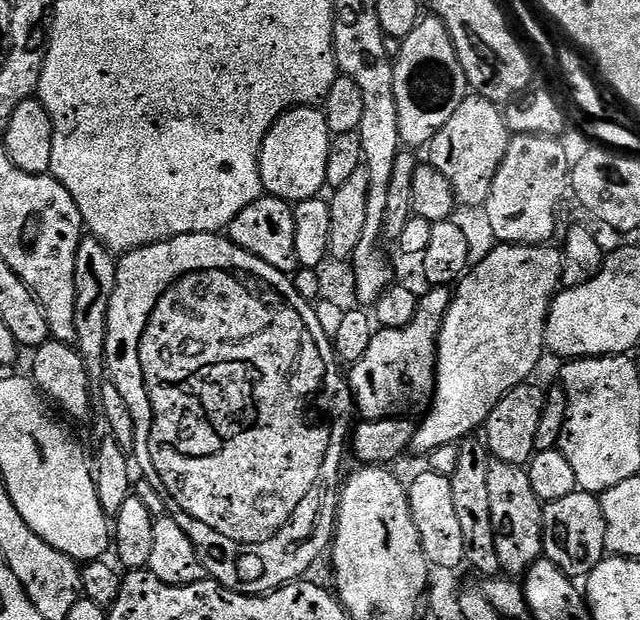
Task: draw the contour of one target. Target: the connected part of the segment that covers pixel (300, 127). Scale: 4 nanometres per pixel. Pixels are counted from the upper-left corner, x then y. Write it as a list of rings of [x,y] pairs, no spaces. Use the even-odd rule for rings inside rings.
[[[318,106],[292,107],[283,112],[267,130],[259,150],[259,176],[264,192],[292,205],[316,198],[322,192],[319,190],[327,187],[325,165],[329,162],[332,138],[326,114]]]

